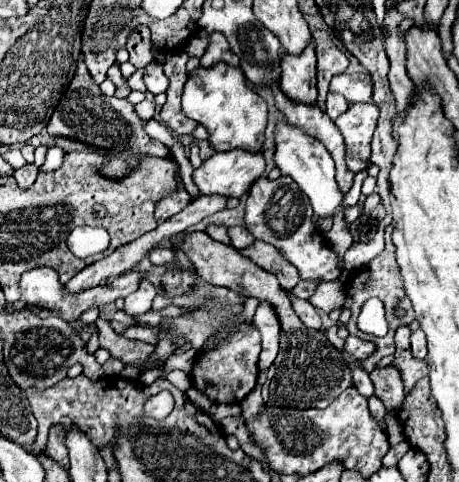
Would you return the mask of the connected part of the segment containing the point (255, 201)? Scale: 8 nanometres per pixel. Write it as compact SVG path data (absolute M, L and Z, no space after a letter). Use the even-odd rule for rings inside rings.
M261 177L249 189L245 205L245 225L253 233L253 237L273 245L281 253L281 257L299 271L301 279L335 281L341 277L341 269L337 267L339 257L327 245L327 239L323 239L311 217L313 211L309 207L309 199L305 199L305 193L301 193L297 183L293 183L293 179L289 177L279 177L277 181Z

